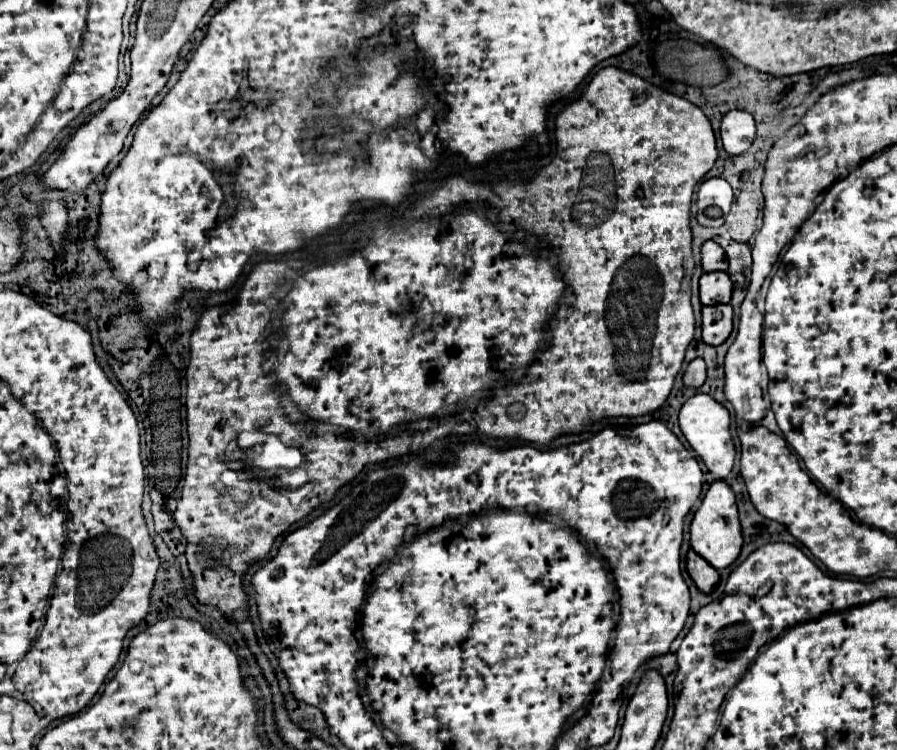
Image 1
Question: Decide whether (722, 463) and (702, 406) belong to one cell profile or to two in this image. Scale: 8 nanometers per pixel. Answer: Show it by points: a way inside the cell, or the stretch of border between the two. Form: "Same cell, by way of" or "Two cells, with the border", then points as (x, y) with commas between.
Same cell, by way of (708, 435)

